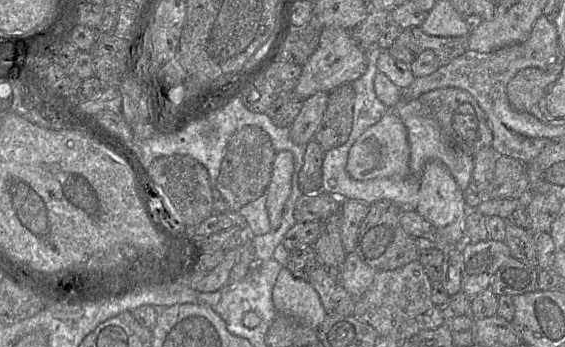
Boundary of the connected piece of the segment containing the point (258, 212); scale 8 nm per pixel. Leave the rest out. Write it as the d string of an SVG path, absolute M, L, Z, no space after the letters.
M267 190L256 200L243 206L238 212L226 211L233 222L233 226L248 228L253 236L264 235L270 232L271 226L266 210Z

